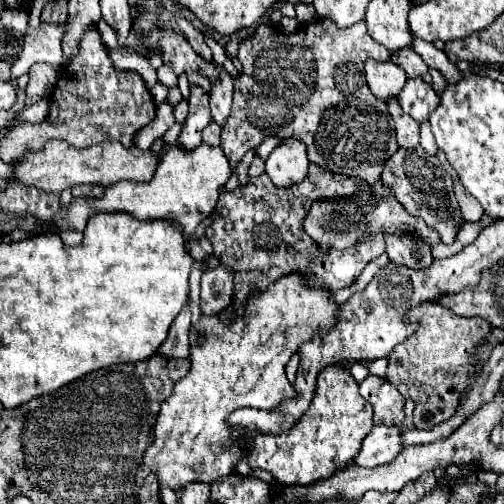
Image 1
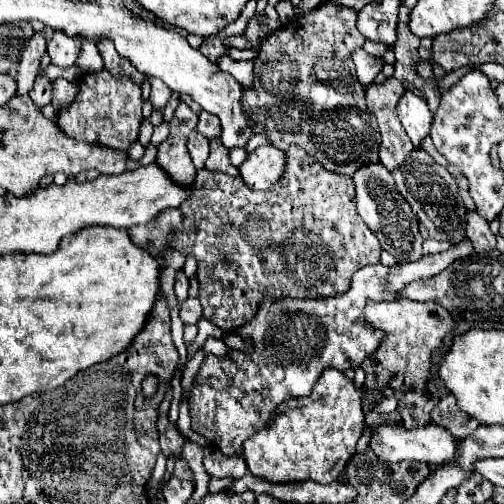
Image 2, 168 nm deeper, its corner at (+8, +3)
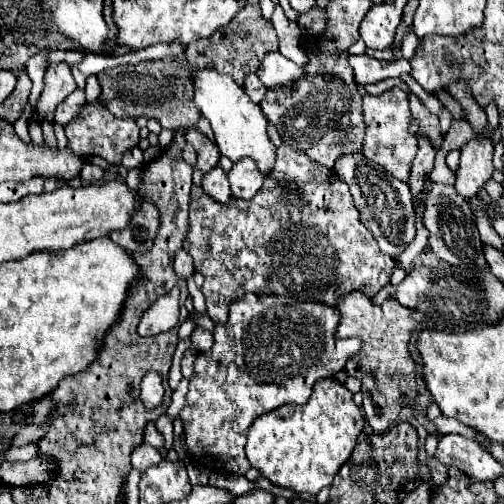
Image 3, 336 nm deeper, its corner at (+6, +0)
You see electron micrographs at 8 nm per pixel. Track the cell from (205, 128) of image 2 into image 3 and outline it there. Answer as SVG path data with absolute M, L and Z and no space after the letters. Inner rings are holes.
M194 128L186 134L186 140L188 140L188 144L192 144L196 148L196 152L198 152L198 164L196 166L202 172L208 172L210 168L214 168L218 164L220 150L216 148L216 144L208 136L204 136L200 130Z

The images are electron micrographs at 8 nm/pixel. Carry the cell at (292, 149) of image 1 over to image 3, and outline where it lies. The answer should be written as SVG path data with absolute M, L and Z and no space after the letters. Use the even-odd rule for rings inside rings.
M242 158L228 172L228 180L230 180L230 190L234 198L250 200L262 188L266 174L256 170L252 158Z

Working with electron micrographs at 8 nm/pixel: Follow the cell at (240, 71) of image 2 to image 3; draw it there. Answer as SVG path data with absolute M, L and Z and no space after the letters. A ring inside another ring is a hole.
M256 74L246 76L244 90L246 90L246 94L248 94L256 104L258 104L258 102L264 98L264 94L266 94L266 86L260 82L260 78L258 78Z

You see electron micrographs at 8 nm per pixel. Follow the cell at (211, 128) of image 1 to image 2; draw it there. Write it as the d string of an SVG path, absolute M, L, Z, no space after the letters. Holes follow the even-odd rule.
M194 131L188 139L188 153L192 157L192 163L196 169L202 169L204 167L204 161L208 157L208 141L198 133Z

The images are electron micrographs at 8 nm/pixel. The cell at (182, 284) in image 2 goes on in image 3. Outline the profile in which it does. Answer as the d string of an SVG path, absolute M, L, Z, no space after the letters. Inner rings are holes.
M178 250L176 258L174 258L174 272L178 274L178 278L188 280L194 274L194 266L192 266L192 258L190 254L186 254L184 250Z

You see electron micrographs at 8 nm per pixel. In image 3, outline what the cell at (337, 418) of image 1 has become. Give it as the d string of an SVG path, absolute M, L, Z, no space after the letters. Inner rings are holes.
M326 378L314 384L314 392L306 404L284 404L256 418L248 430L246 442L250 464L276 486L318 494L324 486L332 484L364 428L364 416L352 396L354 394L344 384Z

